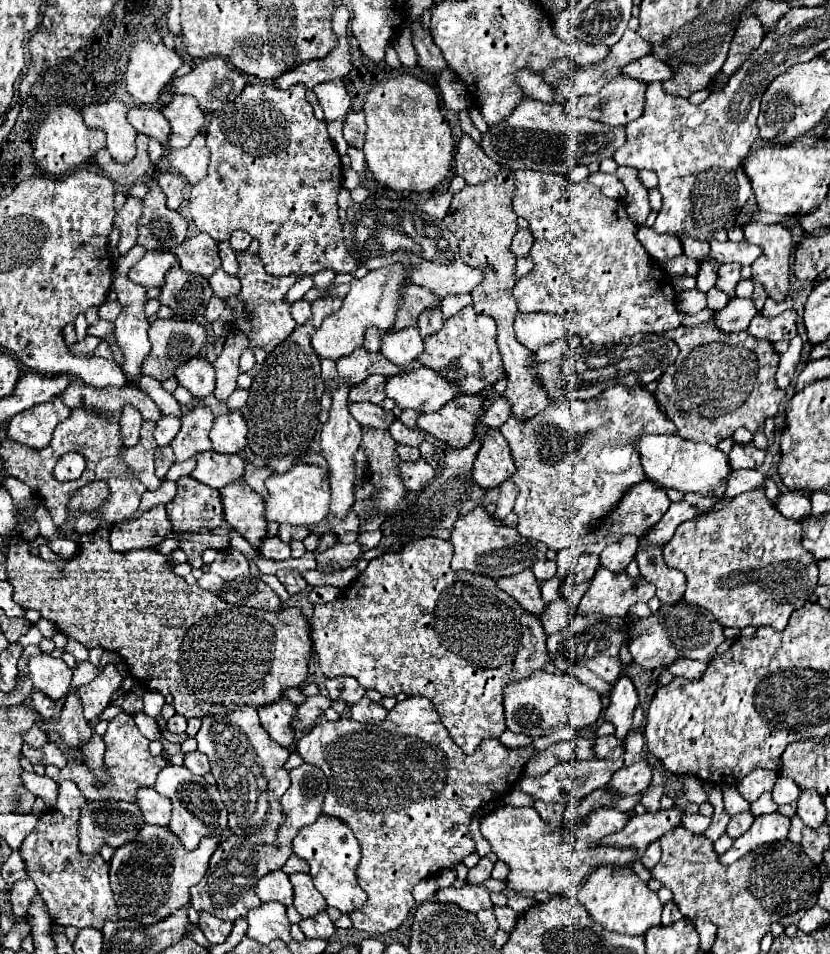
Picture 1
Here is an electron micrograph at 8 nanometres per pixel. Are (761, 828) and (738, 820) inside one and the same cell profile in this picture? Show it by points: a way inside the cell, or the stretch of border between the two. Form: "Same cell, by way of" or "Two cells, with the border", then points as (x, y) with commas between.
Two cells, with the border (734, 840), (740, 838), (748, 831), (755, 818)

